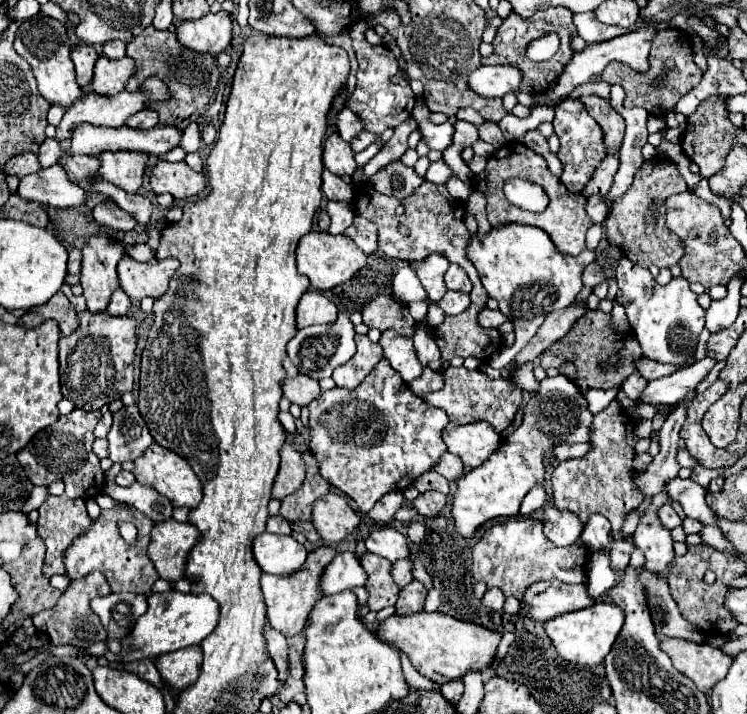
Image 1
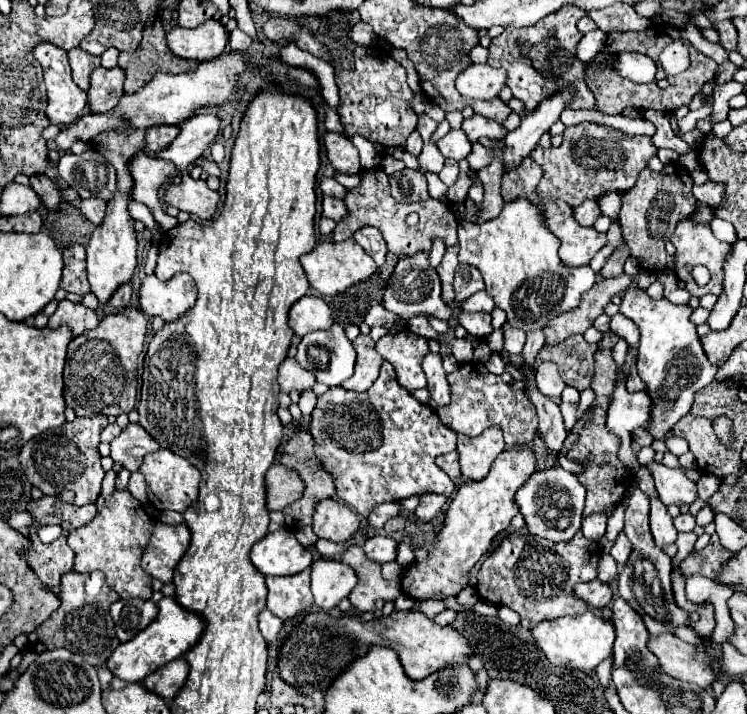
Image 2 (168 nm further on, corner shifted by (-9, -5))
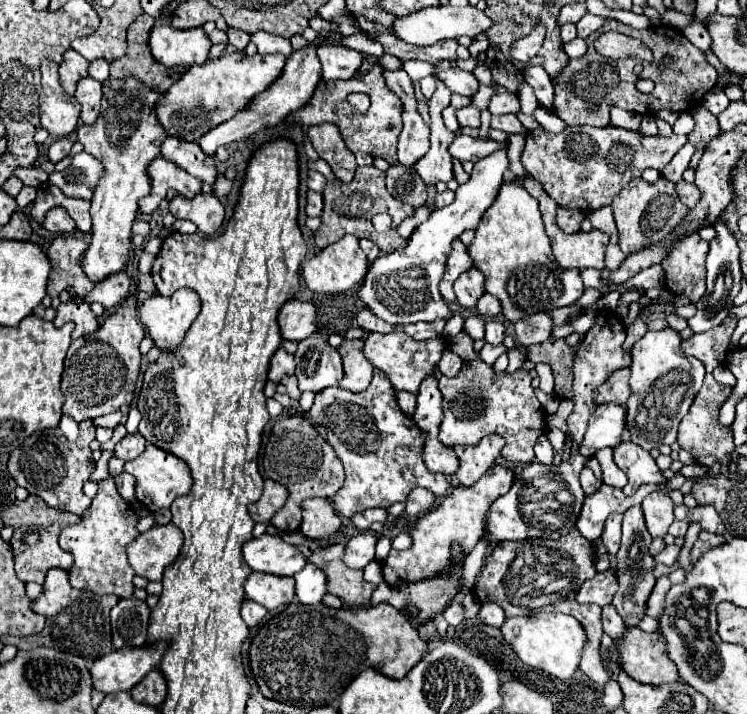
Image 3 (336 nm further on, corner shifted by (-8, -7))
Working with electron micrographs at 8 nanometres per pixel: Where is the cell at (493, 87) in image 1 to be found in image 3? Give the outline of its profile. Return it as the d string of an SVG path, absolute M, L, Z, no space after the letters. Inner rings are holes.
M451 67L447 71L439 71L437 73L439 79L445 81L445 85L459 95L465 97L473 97L479 91L479 79L471 73L471 71L463 71L459 67Z

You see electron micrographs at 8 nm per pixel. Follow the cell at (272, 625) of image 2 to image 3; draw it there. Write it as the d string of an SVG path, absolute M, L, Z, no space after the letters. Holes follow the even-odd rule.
M245 599L245 601L243 601L243 607L241 607L241 617L243 617L243 621L245 621L249 627L255 627L255 625L263 623L263 619L267 617L267 609L261 607L261 605L255 603L255 601Z

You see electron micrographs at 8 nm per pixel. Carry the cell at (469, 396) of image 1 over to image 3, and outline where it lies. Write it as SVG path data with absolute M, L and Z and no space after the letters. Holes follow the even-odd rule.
M483 361L463 363L457 377L439 377L439 389L443 393L443 423L439 439L445 445L475 445L489 433L499 433L505 439L503 457L511 463L531 463L535 459L533 445L545 429L545 411L537 401L531 377L527 371L493 373Z

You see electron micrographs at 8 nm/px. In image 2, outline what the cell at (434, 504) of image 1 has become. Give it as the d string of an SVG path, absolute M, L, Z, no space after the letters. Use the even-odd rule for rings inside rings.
M426 493L426 495L420 495L420 503L418 503L418 507L416 507L416 517L420 519L420 521L432 521L440 511L442 511L442 507L444 507L444 503L446 503L448 499L444 497L444 495L436 495L436 493Z

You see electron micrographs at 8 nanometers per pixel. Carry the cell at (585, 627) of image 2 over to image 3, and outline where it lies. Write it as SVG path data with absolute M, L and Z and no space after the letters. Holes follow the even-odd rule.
M563 613L513 617L505 621L501 631L523 663L535 669L543 669L549 675L559 679L571 679L575 675L587 643L587 635L585 635L585 629L581 629L581 623L577 623L577 619L573 619L571 615L563 615Z

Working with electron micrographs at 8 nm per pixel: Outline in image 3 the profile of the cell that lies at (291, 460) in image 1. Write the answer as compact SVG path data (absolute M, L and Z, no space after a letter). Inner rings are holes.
M265 479L265 489L263 489L263 495L257 503L249 505L249 513L251 517L257 521L257 523L263 523L263 521L269 521L287 501L289 497L289 491L285 485L281 483L273 483L271 479Z

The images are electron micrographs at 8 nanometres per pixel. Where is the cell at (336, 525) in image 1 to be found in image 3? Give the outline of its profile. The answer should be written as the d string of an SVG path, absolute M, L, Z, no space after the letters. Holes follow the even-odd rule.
M313 497L301 503L303 509L303 523L301 531L309 539L327 539L335 535L341 527L341 517L335 513L329 499Z

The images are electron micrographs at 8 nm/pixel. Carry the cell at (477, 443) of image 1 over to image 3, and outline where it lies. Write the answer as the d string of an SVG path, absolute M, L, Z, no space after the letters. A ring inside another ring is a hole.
M487 435L477 445L457 445L455 453L461 461L455 477L461 485L473 485L495 463L503 449L501 435Z

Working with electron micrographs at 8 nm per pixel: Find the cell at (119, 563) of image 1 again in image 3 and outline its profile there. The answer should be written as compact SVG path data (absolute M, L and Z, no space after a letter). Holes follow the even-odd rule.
M113 477L103 479L81 523L65 527L59 535L59 545L75 557L75 563L69 569L71 585L77 589L93 591L97 595L115 595L119 599L133 597L135 571L127 561L127 547L139 535L137 523L139 519L131 505L117 491L115 479Z

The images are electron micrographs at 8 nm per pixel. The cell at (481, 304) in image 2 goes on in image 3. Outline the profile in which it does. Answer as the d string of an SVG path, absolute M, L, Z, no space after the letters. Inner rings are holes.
M485 293L479 301L477 301L477 313L483 317L483 319L491 319L491 317L495 317L495 315L499 315L501 313L501 303L499 303L499 299L495 297L495 295L491 295L491 293Z

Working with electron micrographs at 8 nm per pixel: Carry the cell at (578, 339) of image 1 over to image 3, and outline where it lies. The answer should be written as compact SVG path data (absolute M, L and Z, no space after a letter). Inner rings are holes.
M549 339L541 345L533 345L527 349L527 357L531 353L533 363L549 363L555 373L555 395L559 399L573 397L573 359L577 355L577 347L567 345L565 339Z

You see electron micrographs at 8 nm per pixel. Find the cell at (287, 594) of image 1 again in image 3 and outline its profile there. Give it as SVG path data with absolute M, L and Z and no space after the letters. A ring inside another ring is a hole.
M251 573L245 581L245 595L269 611L277 611L295 601L295 583L293 577Z

